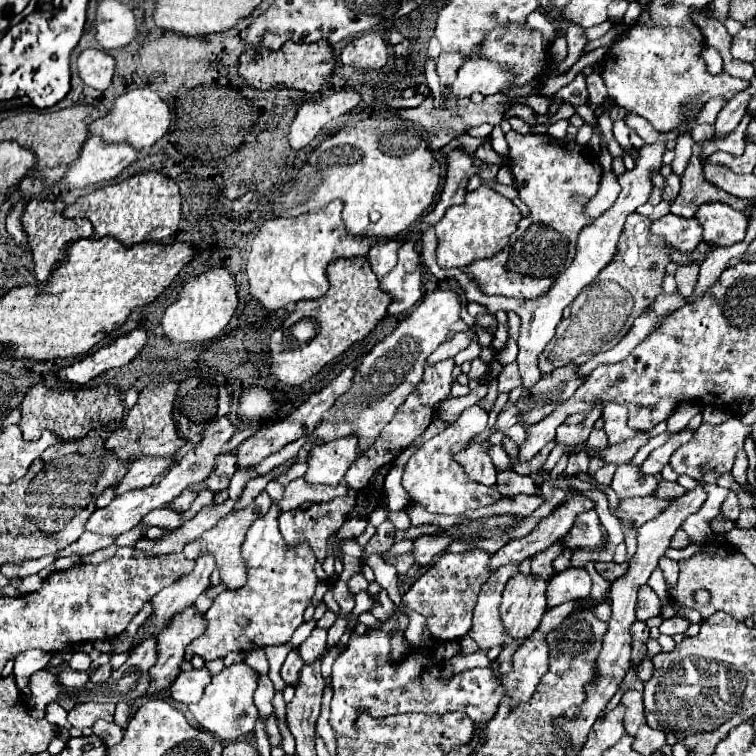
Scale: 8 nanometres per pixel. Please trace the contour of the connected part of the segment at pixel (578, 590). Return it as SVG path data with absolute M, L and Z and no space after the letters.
M568 568L566 572L554 574L548 580L548 590L546 590L548 608L564 604L566 600L590 596L590 586L592 578L586 572L586 568Z

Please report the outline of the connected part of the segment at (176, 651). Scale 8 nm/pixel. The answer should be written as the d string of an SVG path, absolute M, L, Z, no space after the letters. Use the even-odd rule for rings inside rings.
M194 604L186 608L186 612L178 612L178 616L174 616L174 620L162 628L162 636L158 636L158 662L150 668L152 682L148 694L158 694L176 680L186 646L204 630L206 618L196 610Z

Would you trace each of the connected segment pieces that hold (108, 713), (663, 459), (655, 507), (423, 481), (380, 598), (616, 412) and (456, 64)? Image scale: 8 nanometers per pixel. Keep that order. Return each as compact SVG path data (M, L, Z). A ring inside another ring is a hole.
M78 704L68 712L68 722L72 726L92 726L96 720L112 720L114 718L114 704Z
M684 428L680 434L676 434L674 438L670 438L664 446L652 450L652 454L644 460L644 464L640 464L640 472L644 472L644 474L654 474L654 476L660 474L662 468L668 464L672 452L674 452L678 446L682 446L690 436L692 436L692 430Z
M646 496L646 498L630 498L630 500L620 500L620 508L614 512L622 524L634 524L634 526L642 526L648 520L652 520L654 516L658 516L658 512L662 512L662 508L670 506L668 500L660 500L656 496Z
M470 406L460 414L460 418L454 424L450 424L444 432L440 432L438 436L428 440L420 450L414 452L402 476L402 486L406 488L410 500L422 504L428 512L454 514L454 516L462 516L464 512L470 512L482 506L492 506L500 500L506 500L496 486L490 488L470 480L462 464L458 464L452 454L454 444L468 444L474 436L478 436L486 428L486 422L488 422L488 412L480 406Z
M382 590L382 592L374 598L374 608L372 608L370 612L372 612L378 620L386 620L386 618L390 618L392 608L394 608L394 604L392 604L392 600L388 598L388 592Z
M606 402L602 418L604 418L604 430L608 434L610 444L624 442L628 438L634 438L640 432L640 430L634 430L634 428L628 426L628 410L626 410L626 406Z
M458 52L440 54L440 58L436 60L436 74L440 76L440 82L450 86L456 78L456 72L460 66L462 66L462 54L458 54Z

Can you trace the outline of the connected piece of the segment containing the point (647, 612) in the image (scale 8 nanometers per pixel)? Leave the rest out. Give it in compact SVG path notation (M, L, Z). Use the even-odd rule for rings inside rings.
M640 588L638 604L636 604L636 618L648 620L652 616L658 616L660 608L662 608L662 602L658 600L656 592L652 588Z

